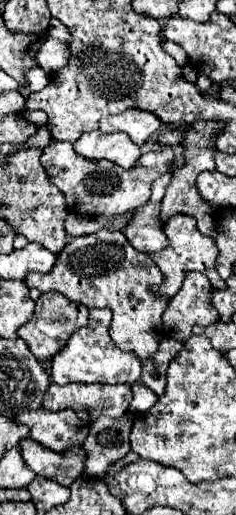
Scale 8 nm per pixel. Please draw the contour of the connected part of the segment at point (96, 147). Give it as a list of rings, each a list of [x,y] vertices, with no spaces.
[[[84,133],[76,143],[74,151],[88,159],[108,159],[124,169],[132,167],[136,159],[142,155],[142,149],[134,145],[130,137],[124,133]]]

